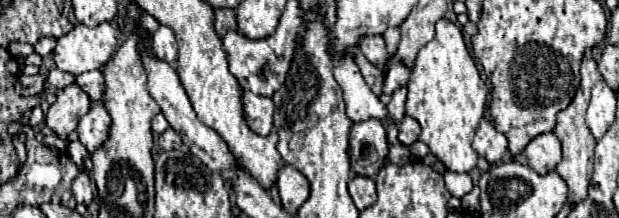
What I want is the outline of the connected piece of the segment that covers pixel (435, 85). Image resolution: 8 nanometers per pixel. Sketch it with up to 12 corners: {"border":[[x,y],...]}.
{"border":[[447,18],[419,52],[407,116],[447,170],[477,166],[487,84]]}

